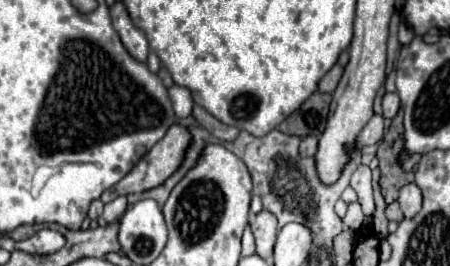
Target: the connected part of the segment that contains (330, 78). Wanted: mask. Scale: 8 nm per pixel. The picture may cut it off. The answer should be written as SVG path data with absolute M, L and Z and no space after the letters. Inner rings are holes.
M342 51L340 57L338 57L338 61L336 61L336 65L320 79L318 91L322 91L322 93L334 93L340 77L342 77L342 71L344 71L346 63L348 63L348 51Z

